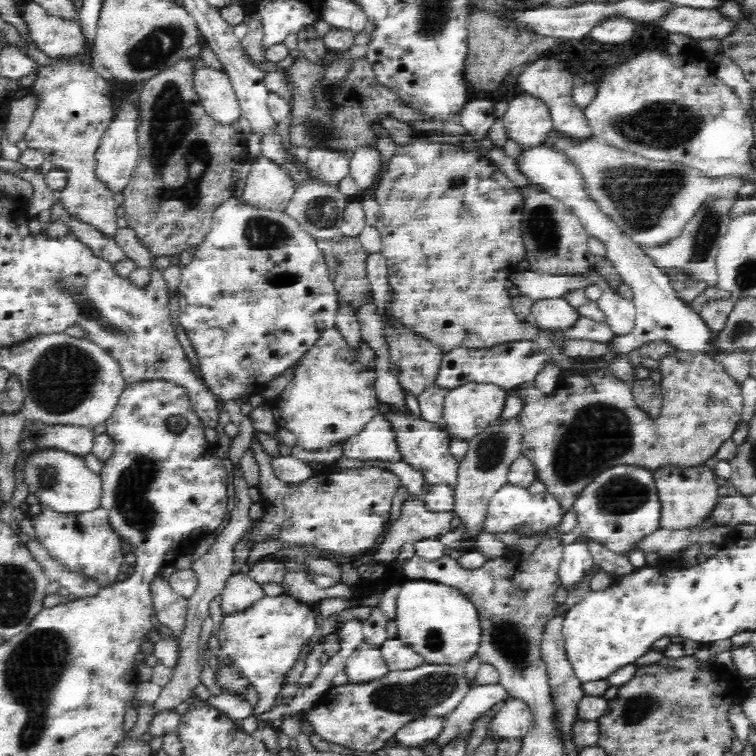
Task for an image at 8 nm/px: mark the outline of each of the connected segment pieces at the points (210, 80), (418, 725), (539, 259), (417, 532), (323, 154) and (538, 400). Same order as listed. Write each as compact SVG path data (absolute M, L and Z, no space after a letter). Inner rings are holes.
M198 59L194 68L193 88L206 114L216 122L232 125L241 116L241 110L229 76Z
M430 715L416 718L396 731L393 738L407 749L420 747L427 739L436 739L445 728L445 715Z
M530 182L526 186L518 187L518 191L524 199L520 230L525 250L524 259L528 260L529 269L550 274L596 272L618 294L618 286L623 282L621 276L607 257L597 257L588 251L588 233L578 218L572 215L571 208Z
M407 498L401 508L400 516L393 522L370 565L385 564L389 568L392 567L404 545L414 546L420 540L438 539L451 530L453 518L452 511L433 514L425 510L423 500Z
M311 147L307 151L309 168L317 176L315 182L337 188L340 181L349 174L349 154L328 147Z
M676 350L672 352L672 354L660 358L658 361L660 362L659 372L662 375L662 381L660 382L662 406L660 406L660 410L658 410L657 418L650 418L650 415L646 414L646 411L640 410L640 407L635 403L633 394L631 393L631 383L617 379L610 373L610 369L608 369L607 366L588 371L581 375L570 375L568 378L560 377L554 392L550 396L546 396L538 391L538 388L534 385L534 381L514 388L516 392L521 394L521 398L523 398L524 401L524 408L517 416L517 419L520 421L523 428L521 436L521 454L532 461L532 464L536 469L537 479L545 485L546 491L550 492L550 495L554 495L554 498L558 500L558 503L560 503L564 511L571 510L574 502L578 499L579 493L581 493L586 486L589 486L590 482L592 482L603 470L608 470L613 466L618 465L630 465L644 467L653 472L657 468L666 465L684 468L704 465L706 460L711 456L714 456L724 442L732 436L732 432L734 432L734 428L738 426L738 422L740 422L740 417L742 416L743 404L741 385L739 385L731 376L728 376L721 361L712 359L712 357L702 356L702 353L692 355L692 353L683 353Z

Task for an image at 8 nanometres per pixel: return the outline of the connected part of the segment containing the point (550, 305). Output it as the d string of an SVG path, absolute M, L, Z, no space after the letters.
M565 298L533 301L531 313L539 328L565 331L572 328L581 314Z

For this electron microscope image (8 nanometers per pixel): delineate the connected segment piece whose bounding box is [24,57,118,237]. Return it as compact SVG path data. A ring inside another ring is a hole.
M55 57L50 58L50 62L38 68L37 79L30 89L34 90L34 94L38 94L38 96L36 96L36 108L32 112L24 139L28 143L29 149L40 150L46 161L67 172L68 182L64 190L57 192L57 199L74 218L95 226L108 237L114 236L114 230L118 228L117 206L112 197L114 192L98 178L96 171L97 150L102 135L114 116L113 82L108 82L102 76L98 76L93 66L86 61L76 61L75 58L69 57Z

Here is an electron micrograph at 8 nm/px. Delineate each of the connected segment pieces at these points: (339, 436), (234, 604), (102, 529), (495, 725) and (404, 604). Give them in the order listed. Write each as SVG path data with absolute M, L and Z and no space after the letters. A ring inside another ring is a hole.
M335 326L323 330L314 346L306 354L302 354L293 366L294 378L276 398L269 401L269 405L278 428L286 428L296 436L296 446L309 451L343 445L350 436L358 434L364 424L370 422L370 418L380 412L375 393L377 376L374 369L356 361L354 350Z
M234 574L226 581L221 596L221 614L242 612L264 598L261 584L254 582L248 574Z
M42 506L40 514L35 518L30 518L29 523L29 527L34 527L38 535L37 540L42 543L43 548L46 548L48 555L59 564L66 566L70 572L82 574L96 581L100 587L109 587L117 581L116 577L120 573L120 567L125 562L125 554L121 552L121 539L109 524L109 515L104 508L100 507L93 512L84 514L61 514L51 510L49 507Z
M508 698L489 722L487 730L504 738L525 737L533 728L533 711L522 700Z
M426 579L401 581L394 619L398 627L396 638L423 656L423 660L428 664L465 665L472 656L477 654L481 644L482 630L477 607L465 597L465 594L462 594L461 590L453 586Z

